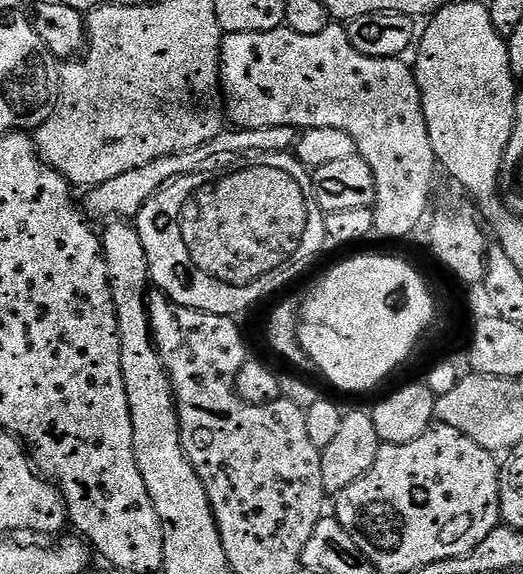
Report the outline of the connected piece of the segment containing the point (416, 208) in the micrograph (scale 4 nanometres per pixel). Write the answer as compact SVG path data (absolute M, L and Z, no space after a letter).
M285 25L265 31L264 33L232 33L231 35L223 34L222 52L218 62L218 78L220 80L220 92L226 98L225 114L228 116L231 124L239 128L250 128L252 130L263 130L266 127L274 126L292 126L297 129L344 129L352 141L356 141L356 149L368 165L376 169L376 178L378 181L378 191L374 195L372 210L374 212L374 231L382 234L386 239L402 239L405 235L410 235L418 227L418 222L422 218L425 220L426 206L430 203L430 189L434 185L434 171L436 172L436 160L432 153L432 141L428 137L428 125L424 117L422 108L422 94L418 88L418 80L415 79L413 70L409 66L402 64L401 58L397 59L373 59L364 57L364 53L356 53L352 49L352 41L348 37L345 26L332 25L324 29L324 33L315 33L312 37L304 37L304 33L296 33L290 27Z

